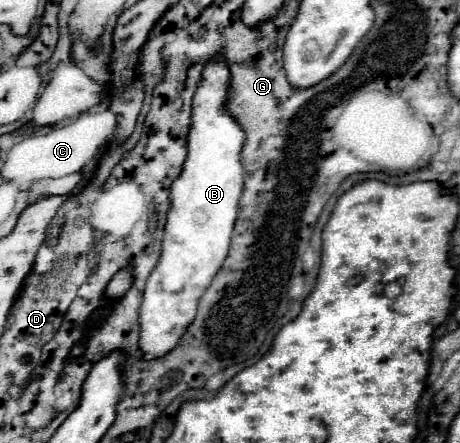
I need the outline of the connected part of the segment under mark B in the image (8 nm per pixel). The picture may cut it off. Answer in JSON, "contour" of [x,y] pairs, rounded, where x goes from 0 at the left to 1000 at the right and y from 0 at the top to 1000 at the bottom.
{"contour":[[[452,142],[422,214],[409,354],[396,395],[370,427],[374,467],[365,476],[352,576],[322,625],[304,693],[304,792],[313,815],[352,810],[391,779],[426,716],[435,670],[461,643],[470,616],[496,580],[530,409],[522,368],[530,300],[522,282],[483,251],[496,219],[496,187],[500,160],[491,142]]]}

